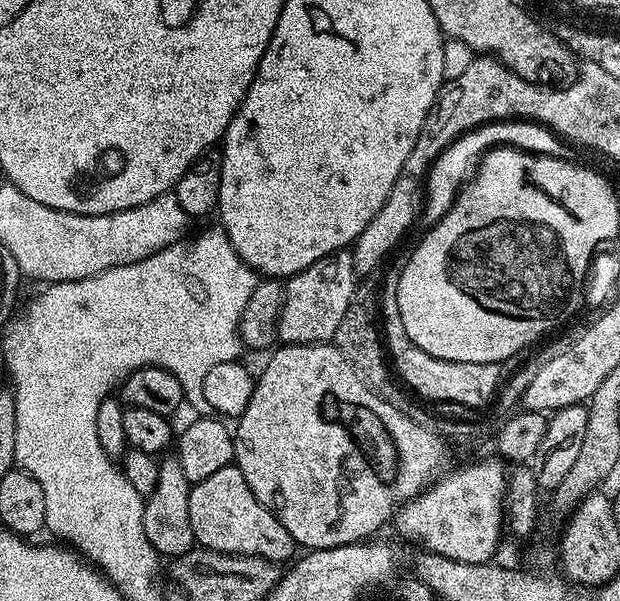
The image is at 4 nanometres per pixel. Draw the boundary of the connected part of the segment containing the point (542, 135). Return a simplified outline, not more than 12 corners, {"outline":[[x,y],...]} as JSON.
{"outline":[[530,120],[465,132],[427,170],[421,211],[435,226],[488,150],[570,159],[572,147]]}

